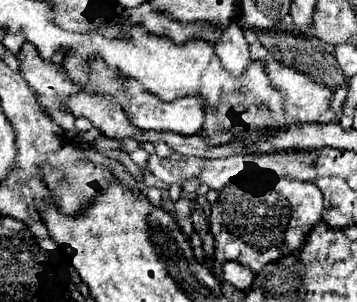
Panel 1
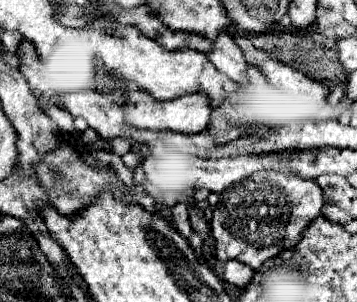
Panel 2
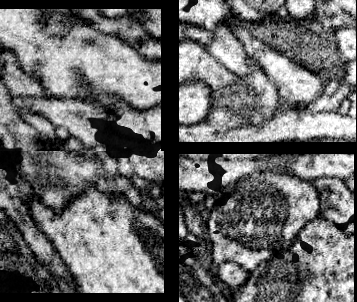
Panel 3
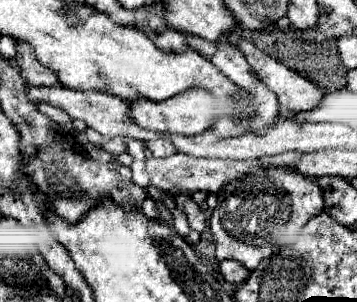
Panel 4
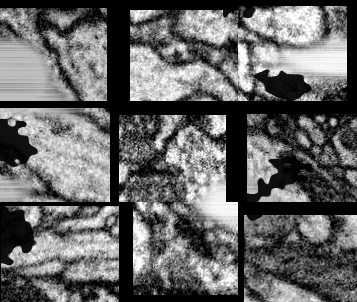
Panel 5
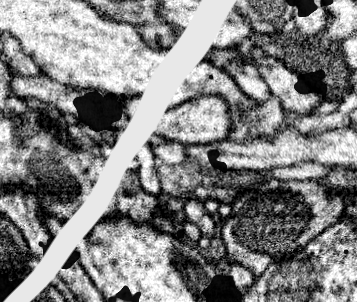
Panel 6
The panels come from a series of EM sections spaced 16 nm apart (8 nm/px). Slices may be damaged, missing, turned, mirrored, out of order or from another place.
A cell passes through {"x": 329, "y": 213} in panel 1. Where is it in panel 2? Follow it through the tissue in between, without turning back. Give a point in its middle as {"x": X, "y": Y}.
{"x": 343, "y": 203}

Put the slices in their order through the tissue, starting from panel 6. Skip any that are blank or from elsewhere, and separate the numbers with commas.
6, 5, 4, 3, 2, 1

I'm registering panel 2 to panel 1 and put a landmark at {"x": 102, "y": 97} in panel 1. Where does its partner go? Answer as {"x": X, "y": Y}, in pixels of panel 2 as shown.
{"x": 100, "y": 96}

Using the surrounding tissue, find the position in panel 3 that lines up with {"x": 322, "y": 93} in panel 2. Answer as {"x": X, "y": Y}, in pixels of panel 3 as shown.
{"x": 320, "y": 83}

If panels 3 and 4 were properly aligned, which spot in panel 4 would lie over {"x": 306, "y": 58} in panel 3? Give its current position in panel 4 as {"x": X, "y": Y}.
{"x": 308, "y": 68}

